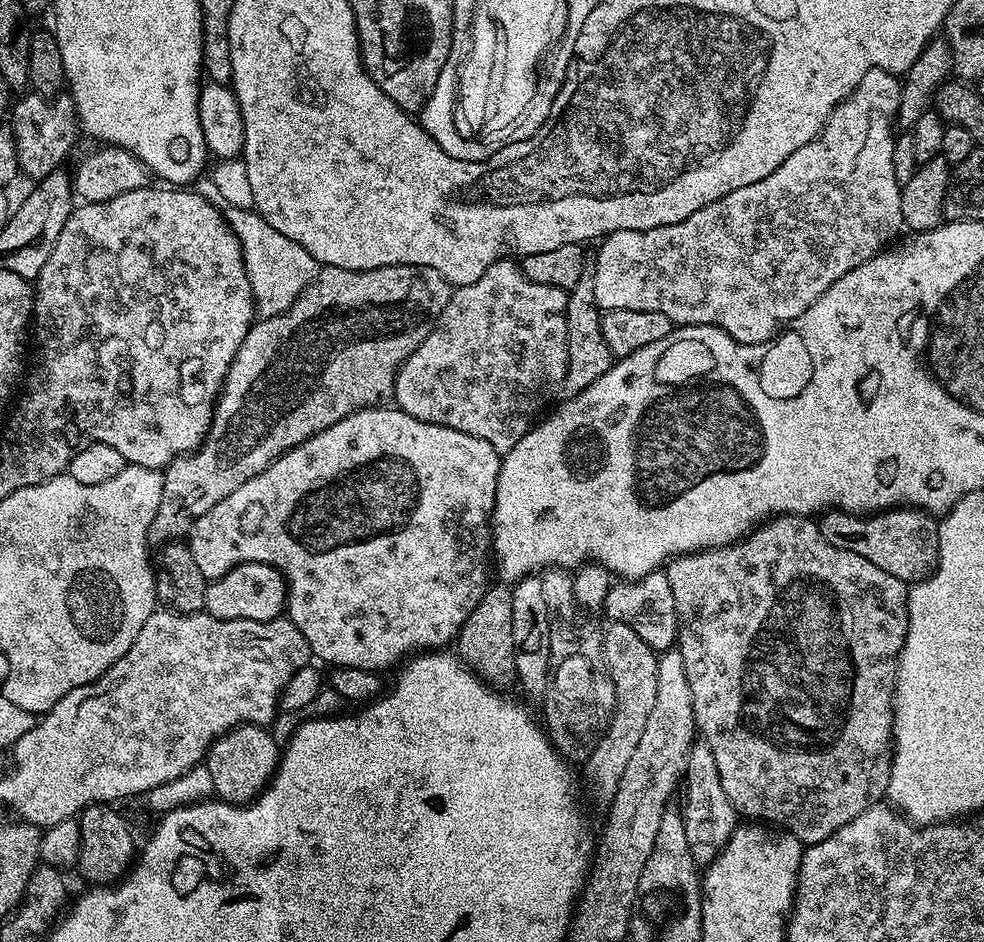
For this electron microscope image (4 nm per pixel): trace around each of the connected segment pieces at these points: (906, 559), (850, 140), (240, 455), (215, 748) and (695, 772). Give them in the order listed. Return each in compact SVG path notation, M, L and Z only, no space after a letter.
M905 506L871 514L828 510L819 517L818 523L826 542L838 546L838 550L862 554L862 558L874 562L874 566L886 570L886 574L894 574L894 578L909 586L917 580L925 580L936 568L940 526L937 517L923 508Z
M871 68L858 82L858 86L852 95L840 102L840 105L828 115L828 121L824 123L824 128L812 139L802 146L802 150L794 150L774 174L766 174L762 182L750 182L750 186L742 186L726 198L718 198L718 202L710 202L710 206L702 206L690 218L682 222L674 222L670 226L658 226L654 230L618 230L611 232L609 236L603 237L599 241L600 249L596 252L596 269L590 272L594 282L594 298L596 304L604 312L610 310L650 310L651 312L661 312L670 318L673 325L683 326L686 324L712 324L715 328L722 329L726 334L730 334L740 344L762 344L766 340L772 339L777 332L785 326L791 324L794 318L798 318L809 306L818 299L842 274L850 274L854 266L862 266L870 258L874 258L878 253L883 252L901 235L904 228L902 218L902 202L900 201L900 183L894 174L894 146L896 136L894 121L896 111L900 105L900 90L902 84L893 73L881 68Z
M382 266L374 270L342 270L341 268L321 267L313 277L311 282L306 285L304 291L289 308L277 316L268 319L260 318L249 328L246 338L242 338L242 346L238 346L238 354L234 354L234 362L224 379L224 386L220 389L220 395L216 398L216 406L212 410L212 421L208 427L208 432L204 436L204 441L190 453L177 456L175 460L168 463L167 468L163 469L164 485L162 486L162 502L158 502L158 514L154 514L154 522L150 522L148 531L148 543L152 546L163 546L169 542L176 542L192 529L192 523L206 510L214 510L222 498L230 498L238 486L242 486L250 478L262 474L266 466L270 466L281 456L283 452L289 452L302 442L314 438L322 430L334 426L334 422L342 422L350 414L354 414L363 408L374 408L391 401L394 396L394 385L396 383L396 370L401 368L414 354L414 350L430 334L430 330L436 324L436 319L446 310L446 302L450 302L452 297L453 285L438 274L438 270L430 270L426 266Z
M240 724L232 728L211 744L204 759L213 779L214 794L229 804L251 803L275 776L281 755L279 743L267 727Z
M696 742L689 750L688 761L682 773L682 792L683 788L684 808L682 807L682 815L686 826L686 842L690 842L690 854L695 858L697 865L707 866L724 849L732 837L733 830L738 826L736 807L730 802L730 798L726 798L726 790L722 790L722 778L718 776L718 762L714 760L714 754L708 744Z

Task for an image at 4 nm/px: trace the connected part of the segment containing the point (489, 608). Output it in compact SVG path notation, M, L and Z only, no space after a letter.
M493 583L485 590L483 598L474 606L470 618L460 627L460 635L454 641L455 651L461 660L484 681L485 684L497 689L508 690L511 684L517 683L516 667L514 666L514 634L512 633L512 614L510 606L512 605L512 589L507 583Z

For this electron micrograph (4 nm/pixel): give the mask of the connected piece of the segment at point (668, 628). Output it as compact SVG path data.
M657 570L641 580L613 583L602 609L609 621L630 626L644 642L657 652L669 651L677 643L680 623L674 606L674 590L670 590L667 571Z

